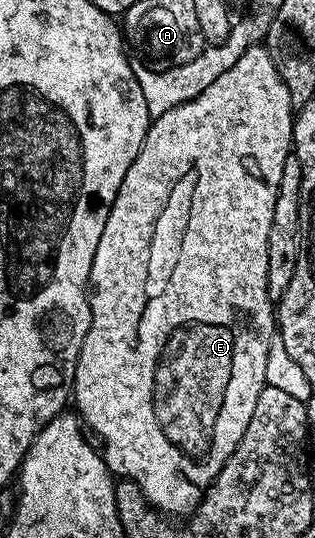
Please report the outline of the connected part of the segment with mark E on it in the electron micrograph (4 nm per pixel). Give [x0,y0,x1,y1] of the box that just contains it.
[71,46,295,517]

